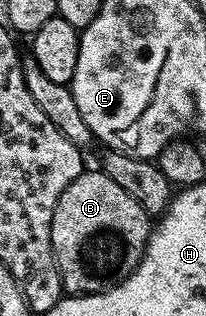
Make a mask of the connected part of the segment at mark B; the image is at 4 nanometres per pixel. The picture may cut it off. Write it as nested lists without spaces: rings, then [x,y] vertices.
[[[101,169],[83,170],[82,174],[60,193],[60,201],[56,201],[56,209],[52,217],[52,249],[54,260],[60,273],[62,290],[67,296],[91,295],[97,291],[107,291],[120,281],[124,281],[138,267],[146,242],[150,239],[152,217],[136,201],[136,197],[128,197],[112,177],[108,177]]]

